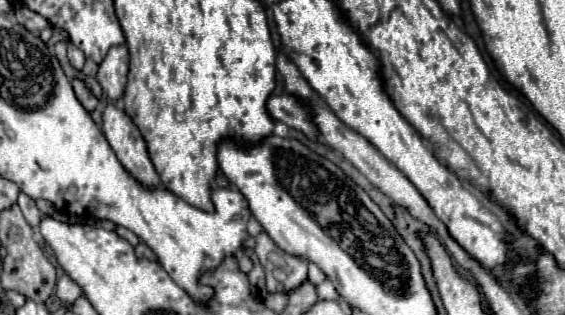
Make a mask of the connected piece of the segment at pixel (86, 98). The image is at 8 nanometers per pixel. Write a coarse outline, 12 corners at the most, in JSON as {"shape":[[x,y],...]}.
{"shape":[[72,81],[76,99],[88,113],[96,109],[98,99],[82,81]]}

